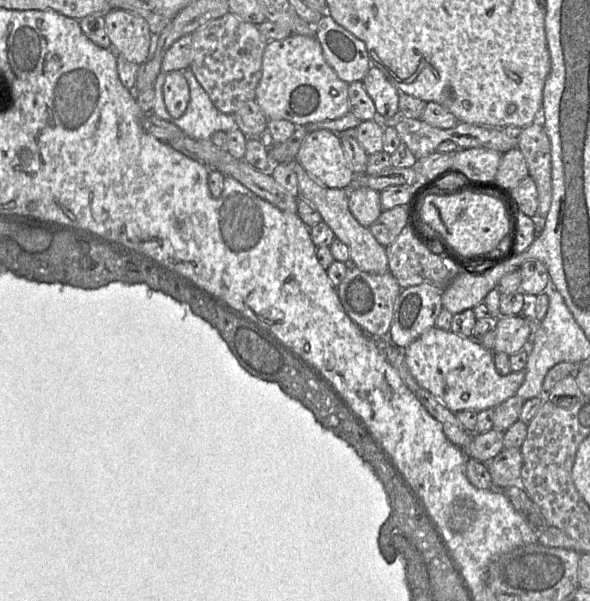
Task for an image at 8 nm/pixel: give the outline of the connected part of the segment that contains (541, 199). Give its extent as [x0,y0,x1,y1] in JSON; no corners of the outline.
[516,120,552,219]

